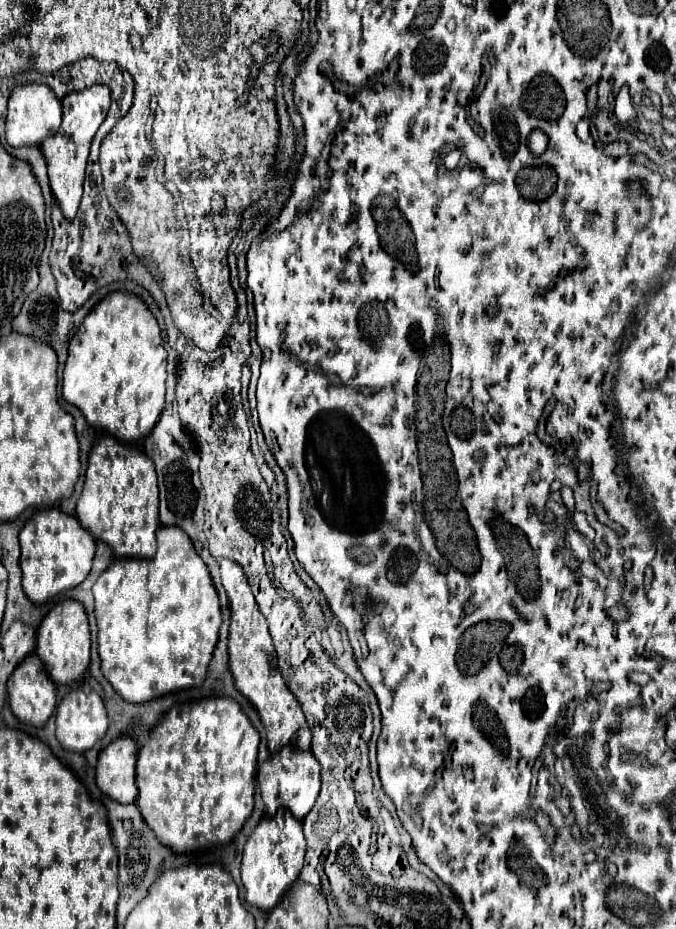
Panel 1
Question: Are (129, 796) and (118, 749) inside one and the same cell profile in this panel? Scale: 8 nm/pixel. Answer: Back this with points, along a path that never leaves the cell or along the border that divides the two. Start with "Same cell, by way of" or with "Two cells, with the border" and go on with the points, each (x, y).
Same cell, by way of (121, 772)

